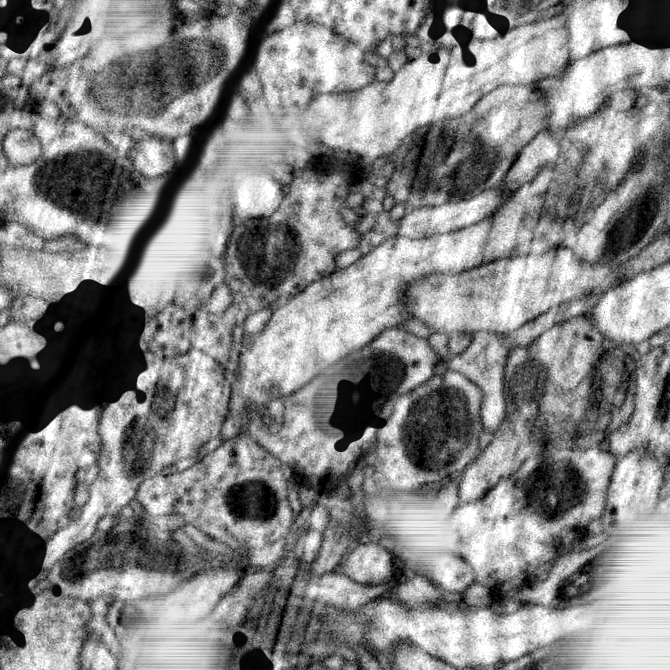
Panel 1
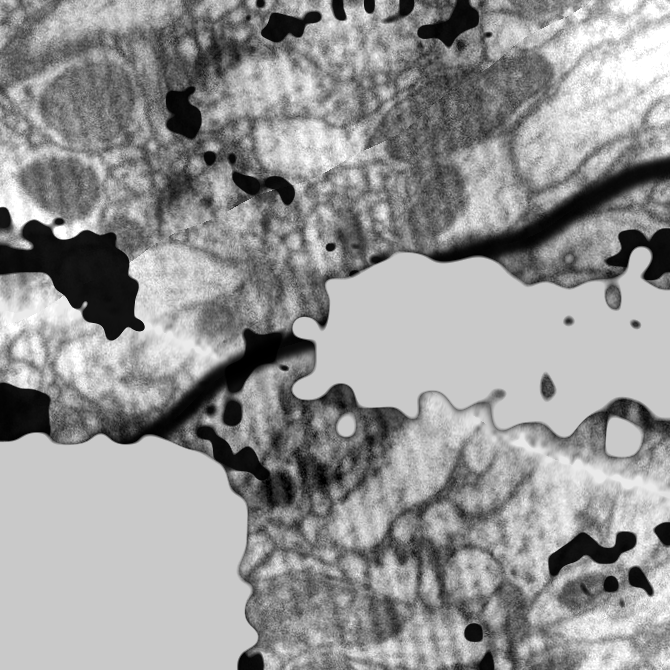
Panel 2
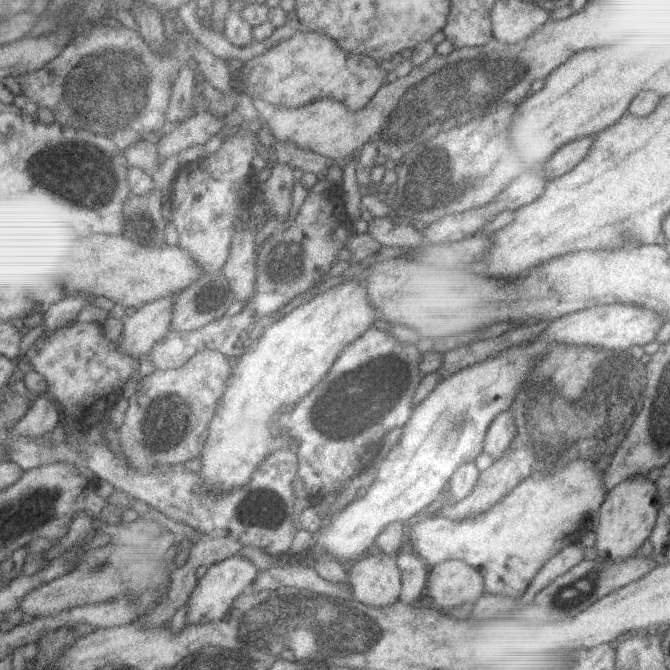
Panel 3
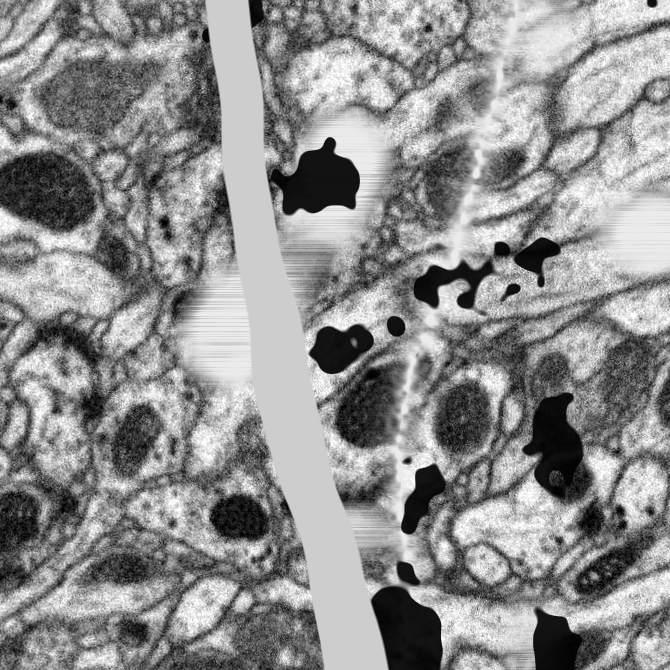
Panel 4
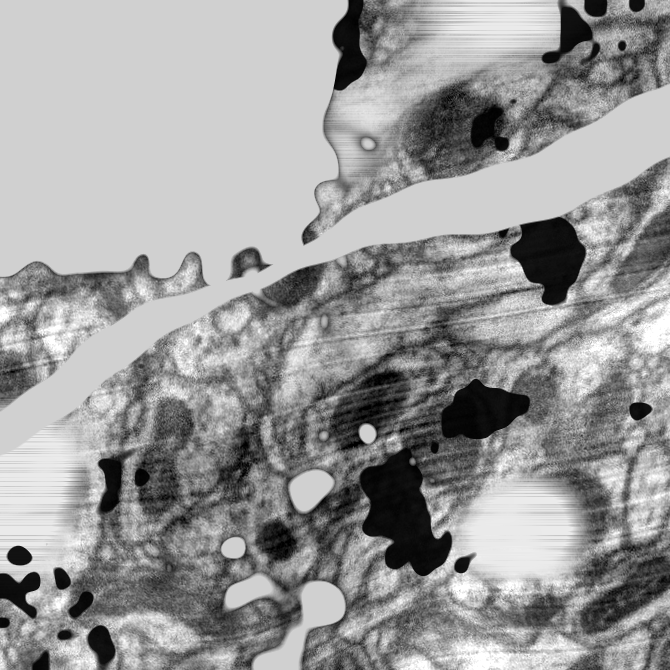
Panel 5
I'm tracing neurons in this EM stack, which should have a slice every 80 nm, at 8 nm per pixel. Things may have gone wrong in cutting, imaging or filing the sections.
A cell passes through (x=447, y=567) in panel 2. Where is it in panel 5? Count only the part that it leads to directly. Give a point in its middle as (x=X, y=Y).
(x=466, y=587)

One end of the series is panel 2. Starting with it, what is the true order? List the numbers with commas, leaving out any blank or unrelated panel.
2, 3, 4, 1, 5

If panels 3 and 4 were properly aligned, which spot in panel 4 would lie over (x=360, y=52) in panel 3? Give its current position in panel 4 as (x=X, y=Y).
(x=384, y=57)

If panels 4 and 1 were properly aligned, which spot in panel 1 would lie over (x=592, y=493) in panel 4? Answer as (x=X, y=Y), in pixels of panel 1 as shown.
(x=578, y=502)

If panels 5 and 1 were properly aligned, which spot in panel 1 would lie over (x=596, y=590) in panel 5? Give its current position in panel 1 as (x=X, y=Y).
(x=578, y=555)

